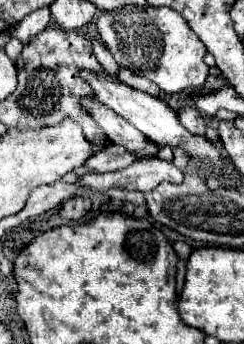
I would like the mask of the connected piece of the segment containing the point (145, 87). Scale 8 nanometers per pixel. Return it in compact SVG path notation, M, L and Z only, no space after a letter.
M122 68L122 72L120 72L118 78L124 80L124 82L126 82L128 86L132 86L132 88L138 88L138 90L142 90L142 92L148 92L148 94L152 94L152 96L160 96L160 88L158 88L154 82L150 82L150 80L142 78L142 76L134 76L130 70L124 70L124 68Z

